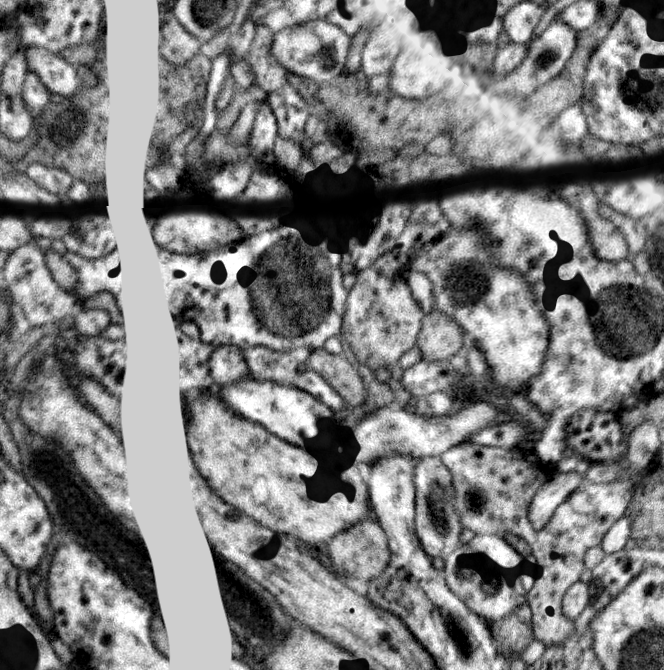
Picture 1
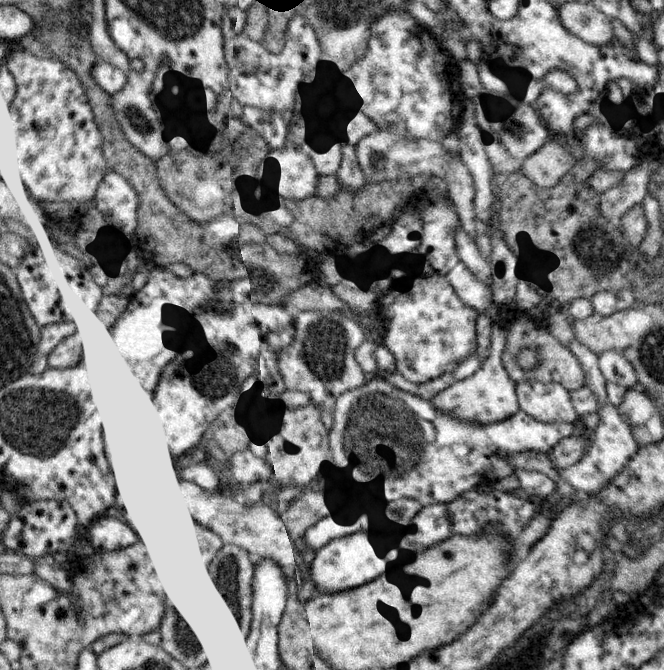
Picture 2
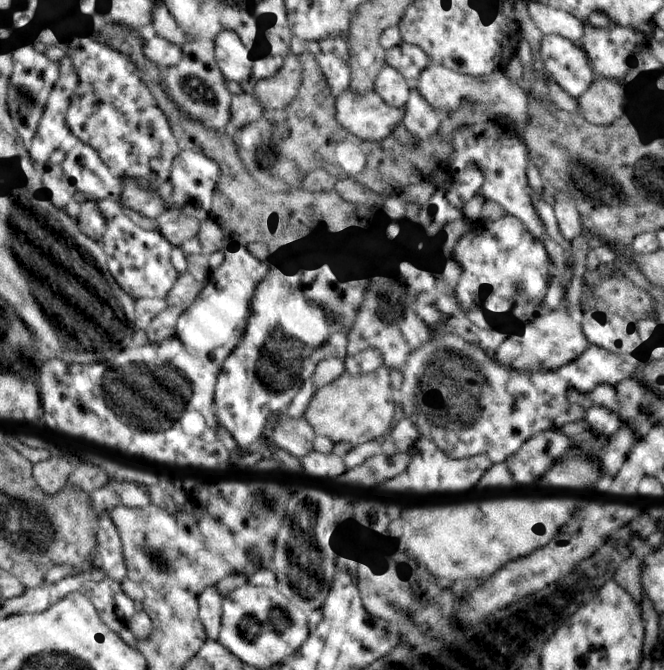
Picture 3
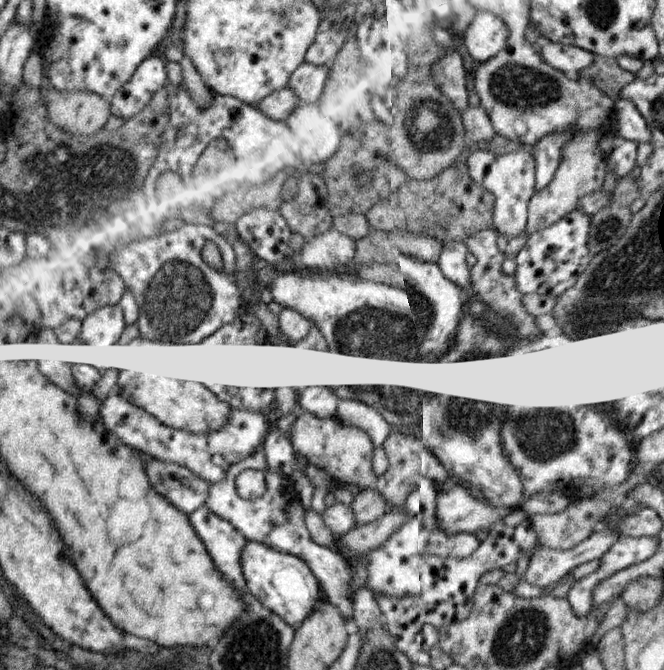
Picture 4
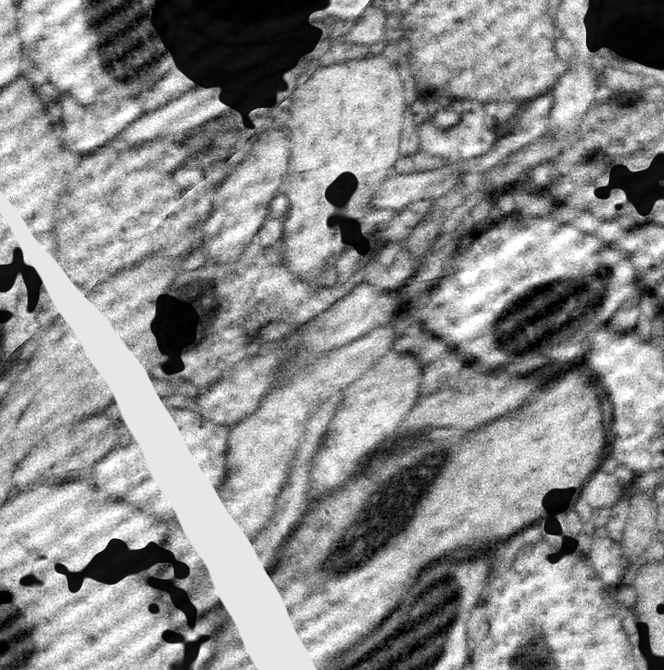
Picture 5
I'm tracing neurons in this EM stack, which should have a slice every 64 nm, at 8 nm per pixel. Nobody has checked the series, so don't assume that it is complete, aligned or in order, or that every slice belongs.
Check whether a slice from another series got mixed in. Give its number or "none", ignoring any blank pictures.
5

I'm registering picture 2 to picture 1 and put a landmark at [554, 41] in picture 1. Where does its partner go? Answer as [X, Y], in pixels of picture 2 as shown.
[137, 108]

